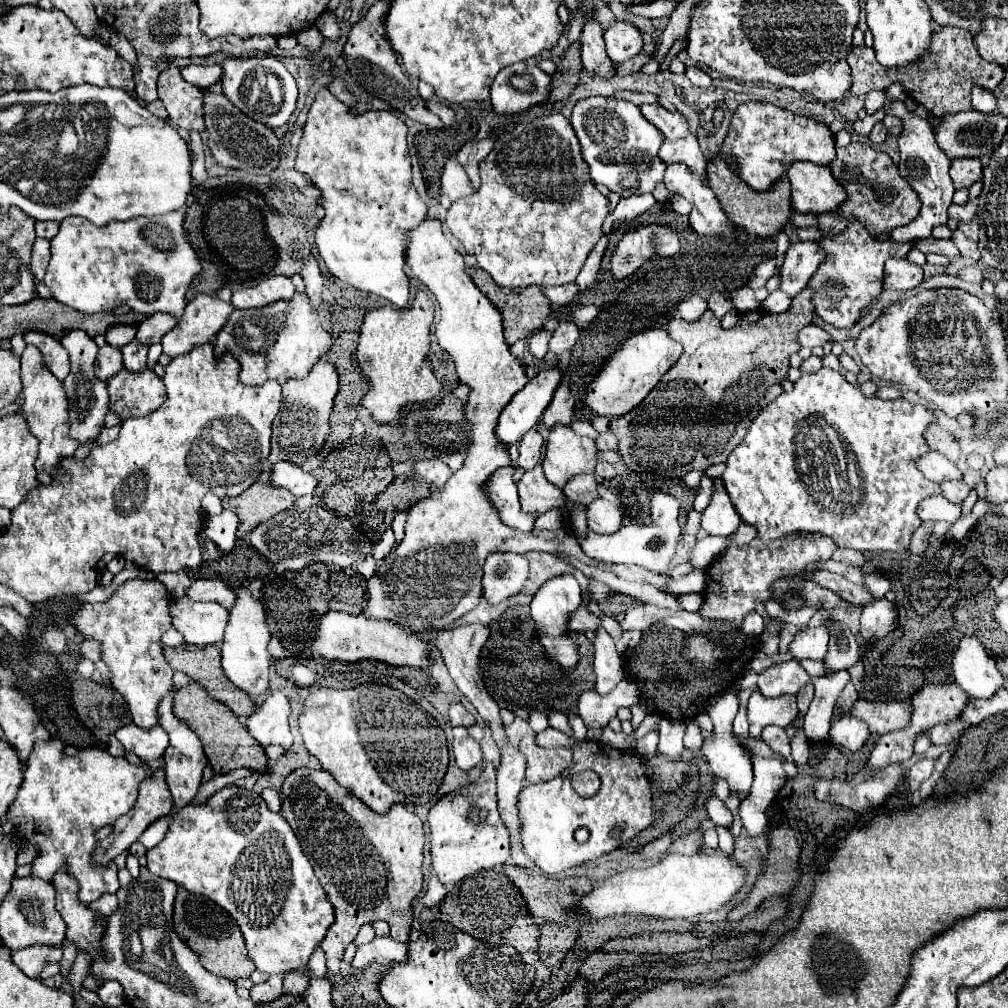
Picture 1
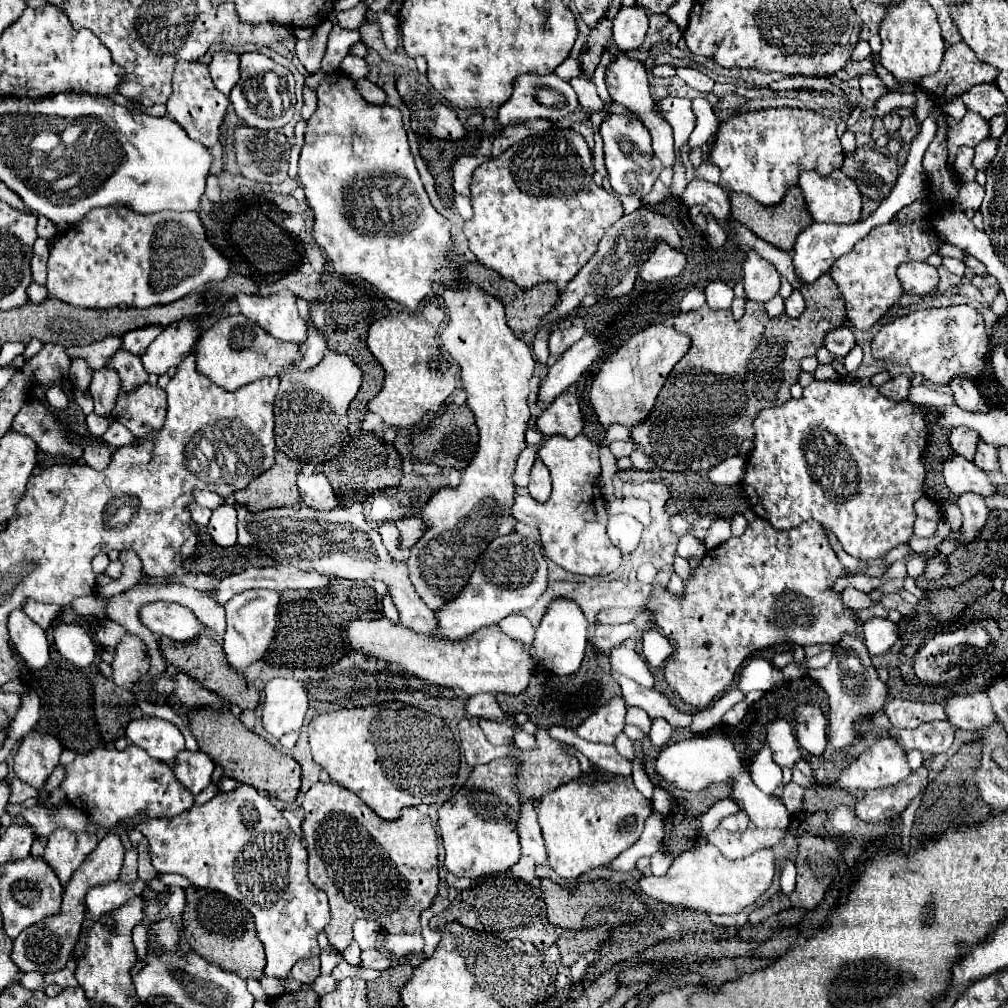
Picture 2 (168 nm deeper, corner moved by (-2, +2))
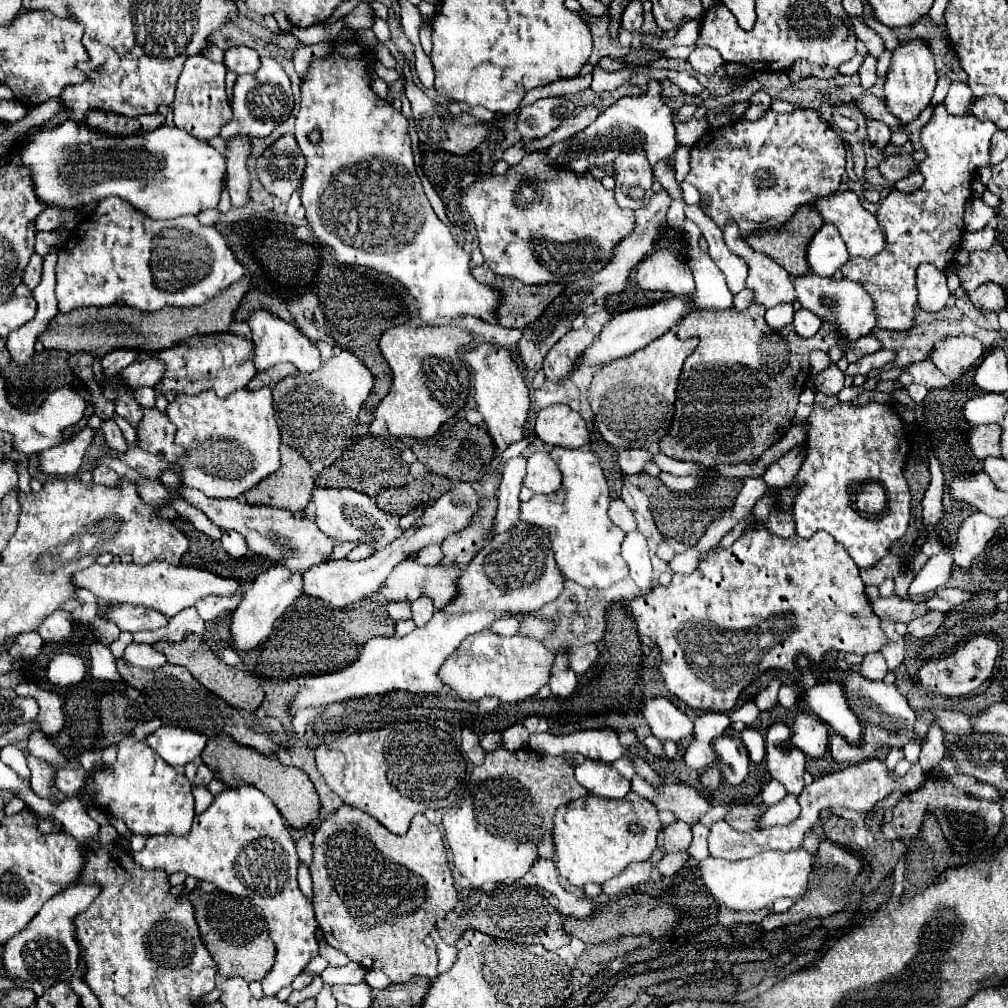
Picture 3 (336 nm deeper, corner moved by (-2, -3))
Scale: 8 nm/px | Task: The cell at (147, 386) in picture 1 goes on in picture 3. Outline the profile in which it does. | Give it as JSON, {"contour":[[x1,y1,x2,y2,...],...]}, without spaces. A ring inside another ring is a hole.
{"contour":[[156,407,144,409,144,417,136,425,136,433,138,447,162,457,164,461,176,461,184,455,184,449,174,443,176,427,170,423,168,415]]}

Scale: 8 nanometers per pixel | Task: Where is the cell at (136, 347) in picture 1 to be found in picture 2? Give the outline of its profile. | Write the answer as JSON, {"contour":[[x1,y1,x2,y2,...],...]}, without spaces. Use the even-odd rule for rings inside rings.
{"contour":[[118,350,106,364,108,368,114,368,120,376,120,392,132,392,134,388,142,386,148,382,146,370,142,368,142,362,138,356,126,352,126,350]]}

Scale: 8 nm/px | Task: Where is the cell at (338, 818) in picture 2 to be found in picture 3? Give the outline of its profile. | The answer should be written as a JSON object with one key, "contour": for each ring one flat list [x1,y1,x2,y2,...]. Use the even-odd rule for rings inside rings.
{"contour":[[342,805,332,817,318,825,312,847,314,857,310,873,314,881,314,911,326,943,360,963,364,969,384,971,394,983,406,983,412,975,434,979,438,975,438,957,434,949,424,945,424,937,432,931,434,923,458,903,438,827,424,815,416,815,408,833,394,835,368,813]]}

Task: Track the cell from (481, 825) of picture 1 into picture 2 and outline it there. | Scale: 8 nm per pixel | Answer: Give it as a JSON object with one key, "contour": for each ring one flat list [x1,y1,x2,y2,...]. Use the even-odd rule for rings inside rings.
{"contour":[[538,730,536,732,536,742,538,742,538,750,534,752,516,752,514,758,498,758,492,760,480,768,476,768,476,772,480,772,478,780,470,780,466,782,466,792,460,792,456,796,452,796,440,810,440,832,442,832,442,840,444,840,444,850,446,850,446,868,448,872,452,872,458,878,483,878,494,874,494,872,504,872,508,868,512,868,518,858,520,858,520,842,518,842,518,832,514,828,514,824,518,822,520,816,520,798,526,798,530,802,538,802,544,794,552,792,554,788,576,780,582,772,578,766,578,760,564,754,560,742,556,742,554,738,550,738,548,730]]}

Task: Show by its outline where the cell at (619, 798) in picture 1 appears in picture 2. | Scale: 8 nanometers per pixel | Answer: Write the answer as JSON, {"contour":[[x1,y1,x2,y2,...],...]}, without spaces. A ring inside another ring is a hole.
{"contour":[[600,772,594,780,594,784,582,784,578,780,562,784,536,806,548,846,548,862,554,872,566,880,574,880,588,870,610,864,640,838,644,822,652,812,652,804,634,790,632,778]]}

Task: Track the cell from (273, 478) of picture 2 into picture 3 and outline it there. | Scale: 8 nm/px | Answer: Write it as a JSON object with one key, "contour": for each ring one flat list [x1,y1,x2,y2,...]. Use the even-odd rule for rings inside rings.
{"contour":[[284,443,280,445,280,453,282,453,280,469,248,490,245,493,247,502,250,505,272,505,288,511,304,511,306,505,310,503,310,489,316,483,316,469,312,469,312,465,308,465,308,461,302,455,294,453,294,449,290,449]]}

